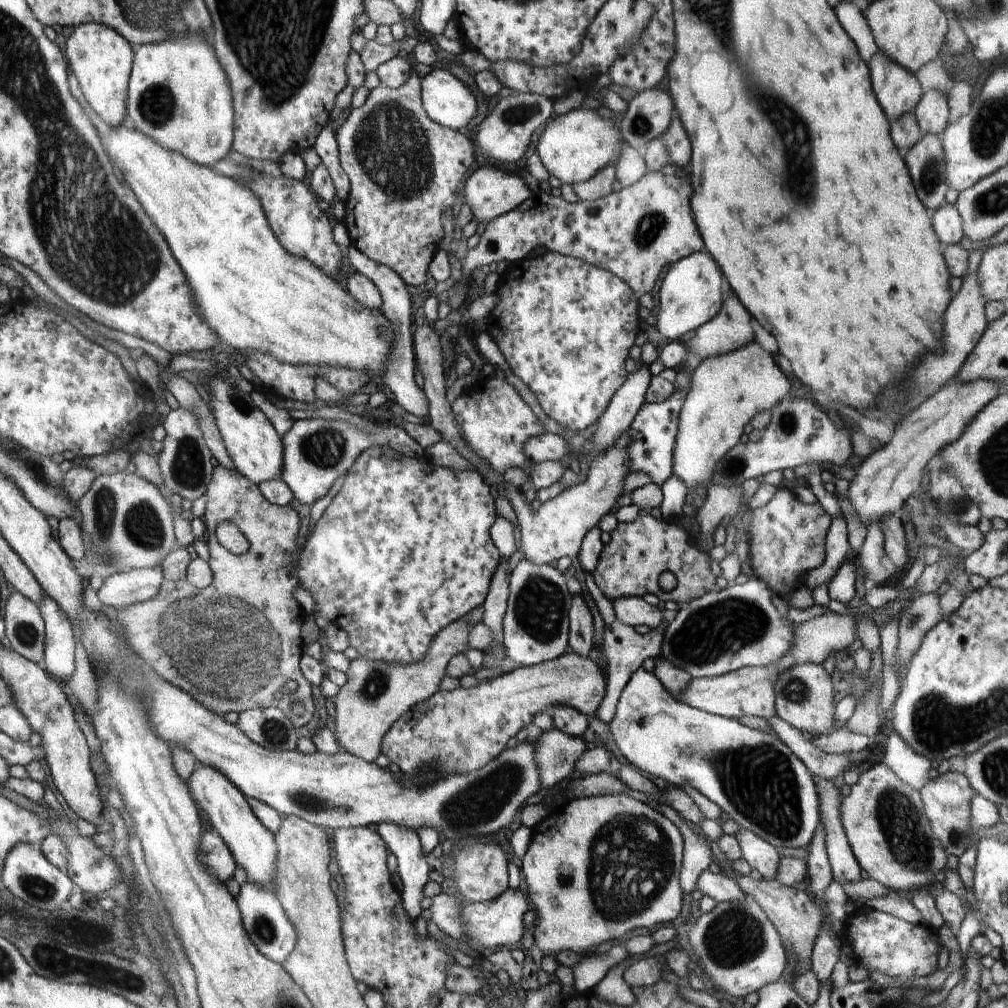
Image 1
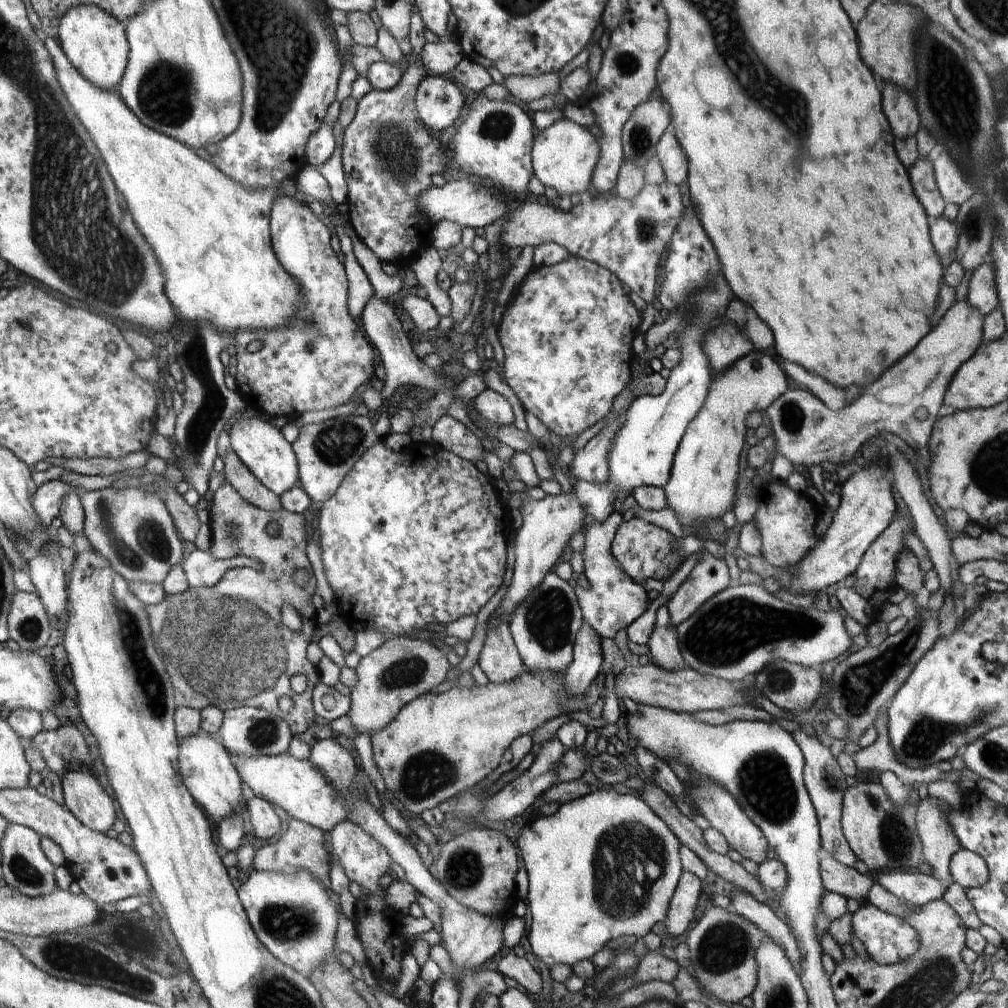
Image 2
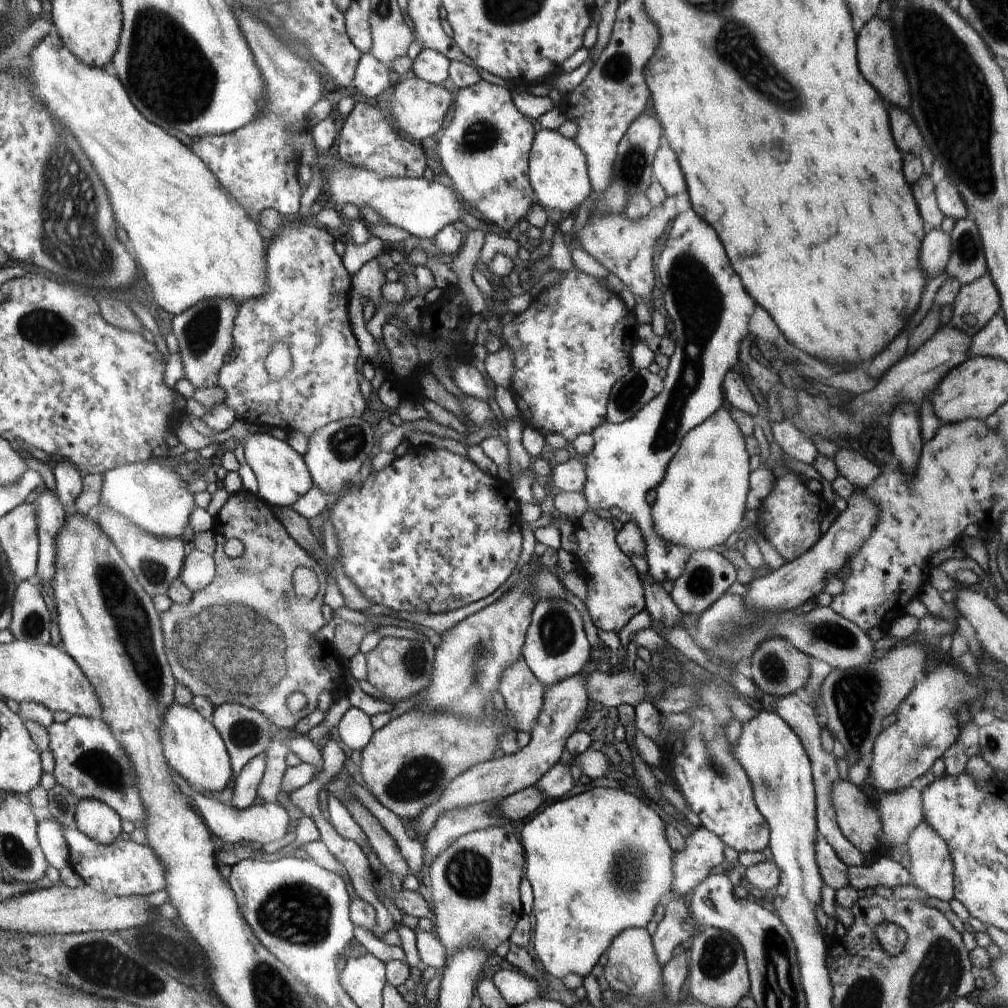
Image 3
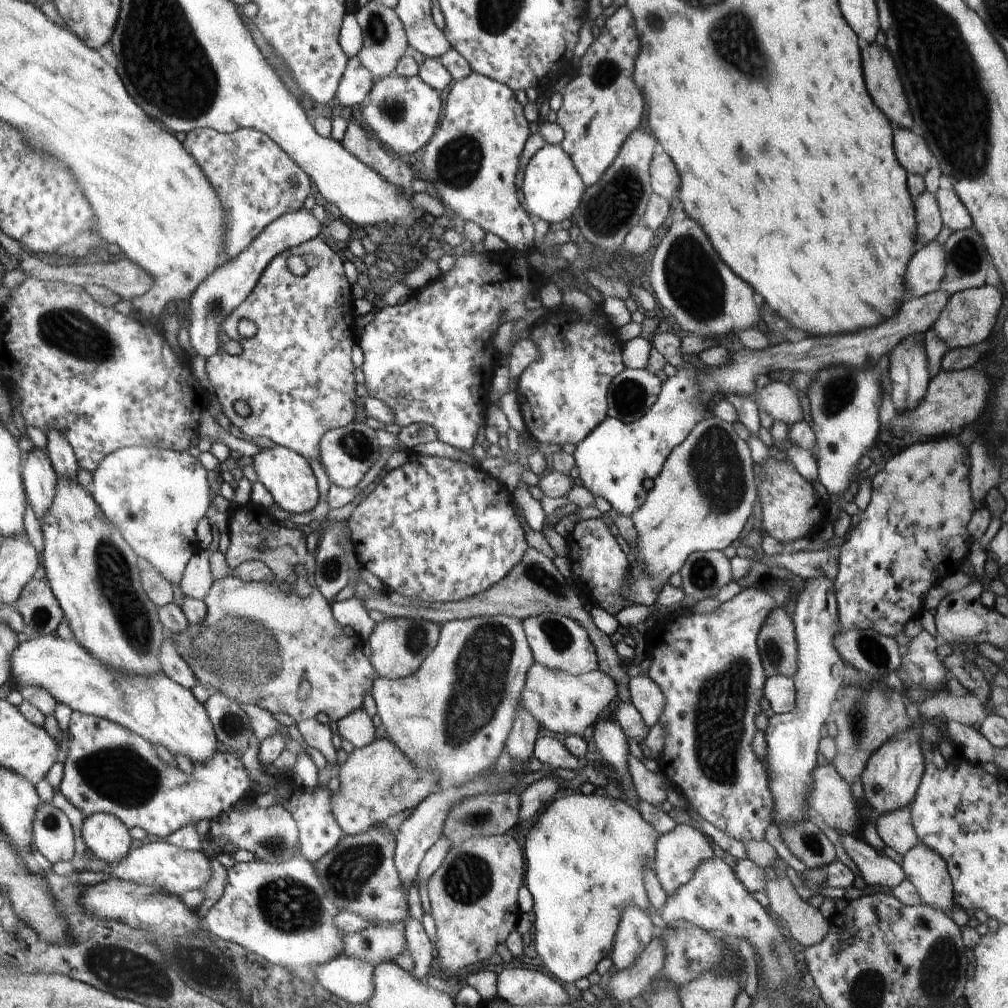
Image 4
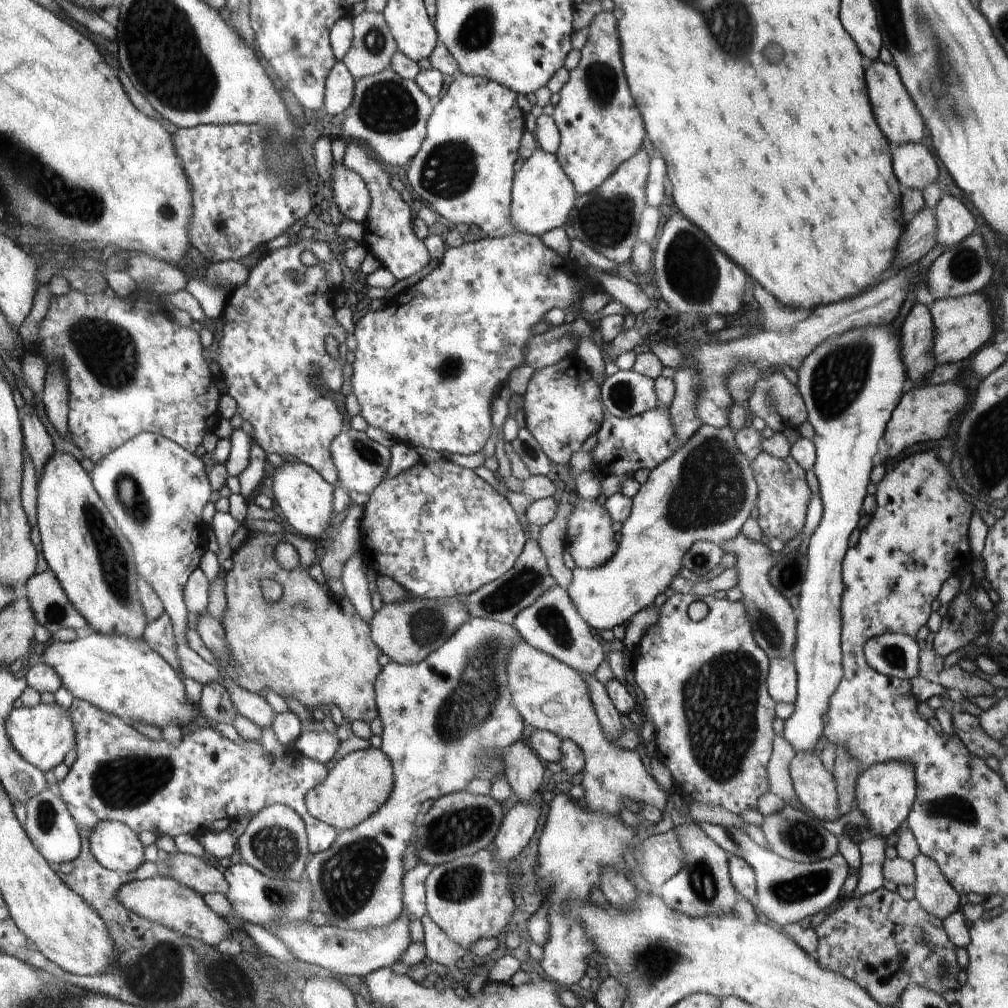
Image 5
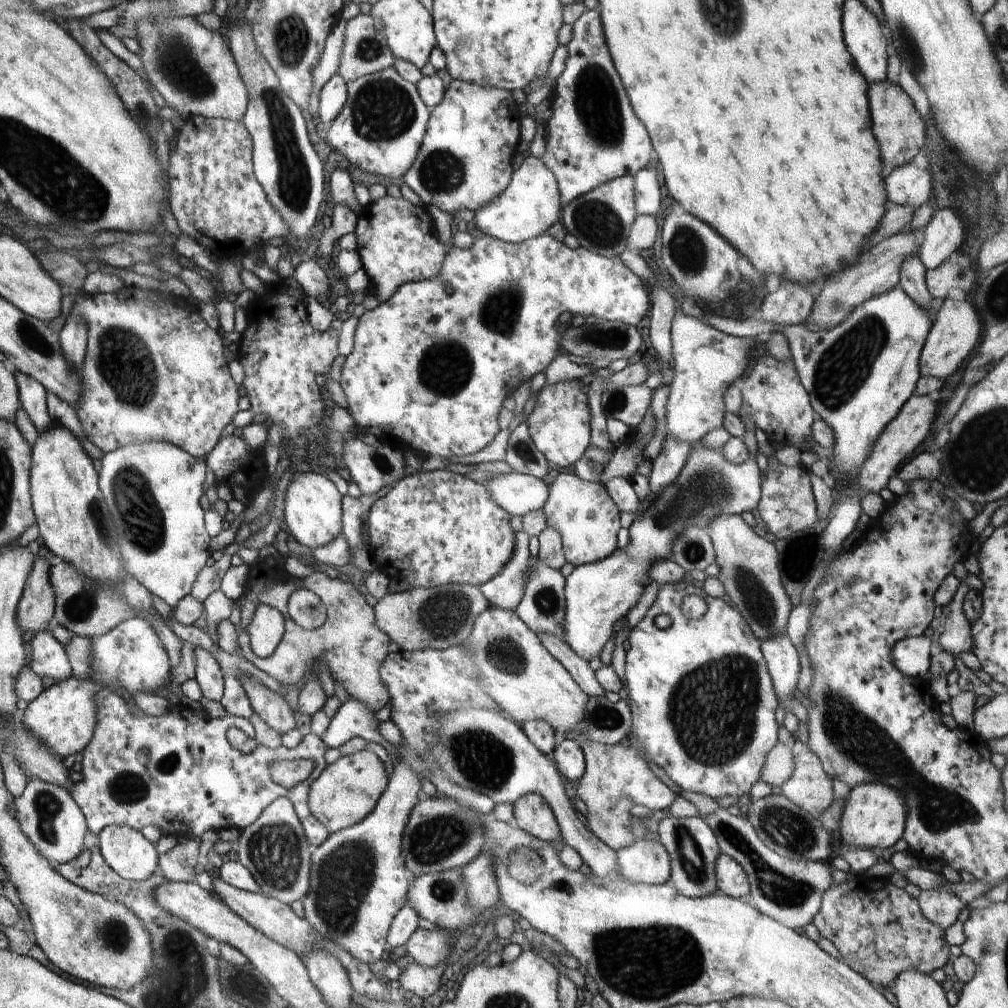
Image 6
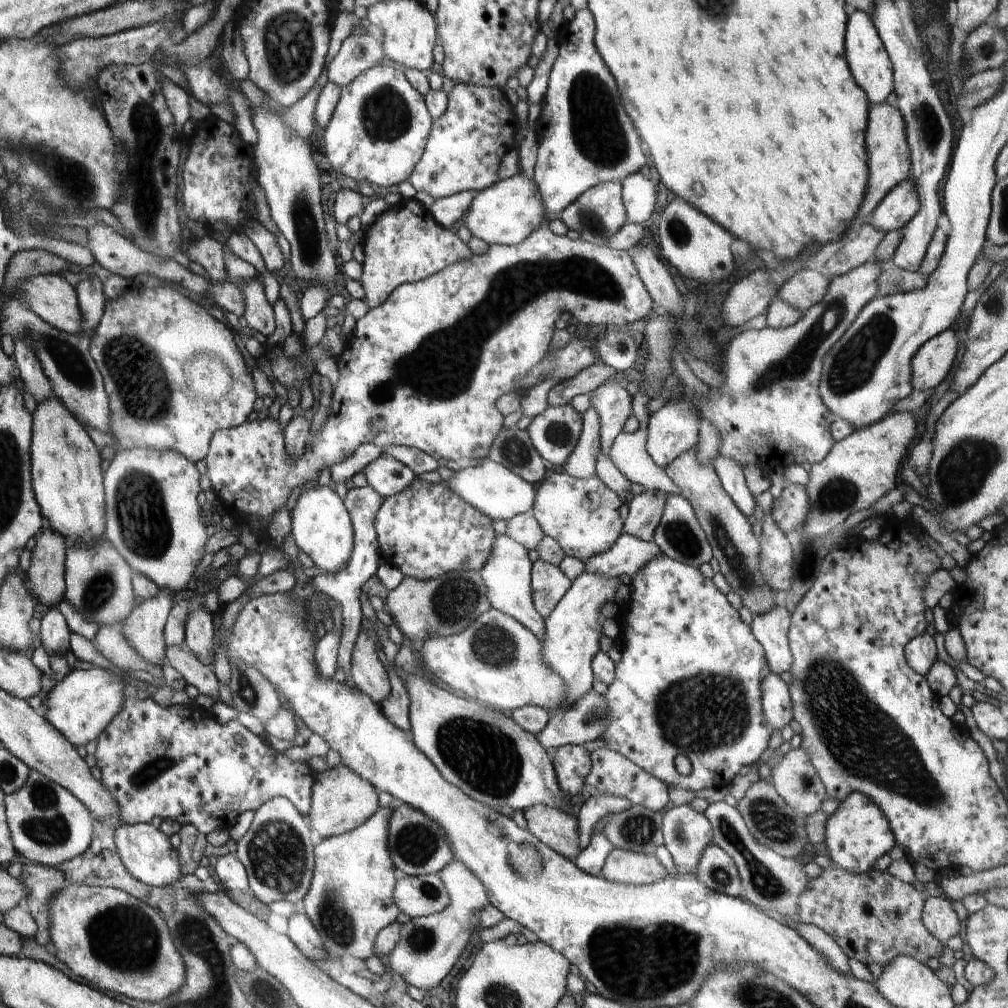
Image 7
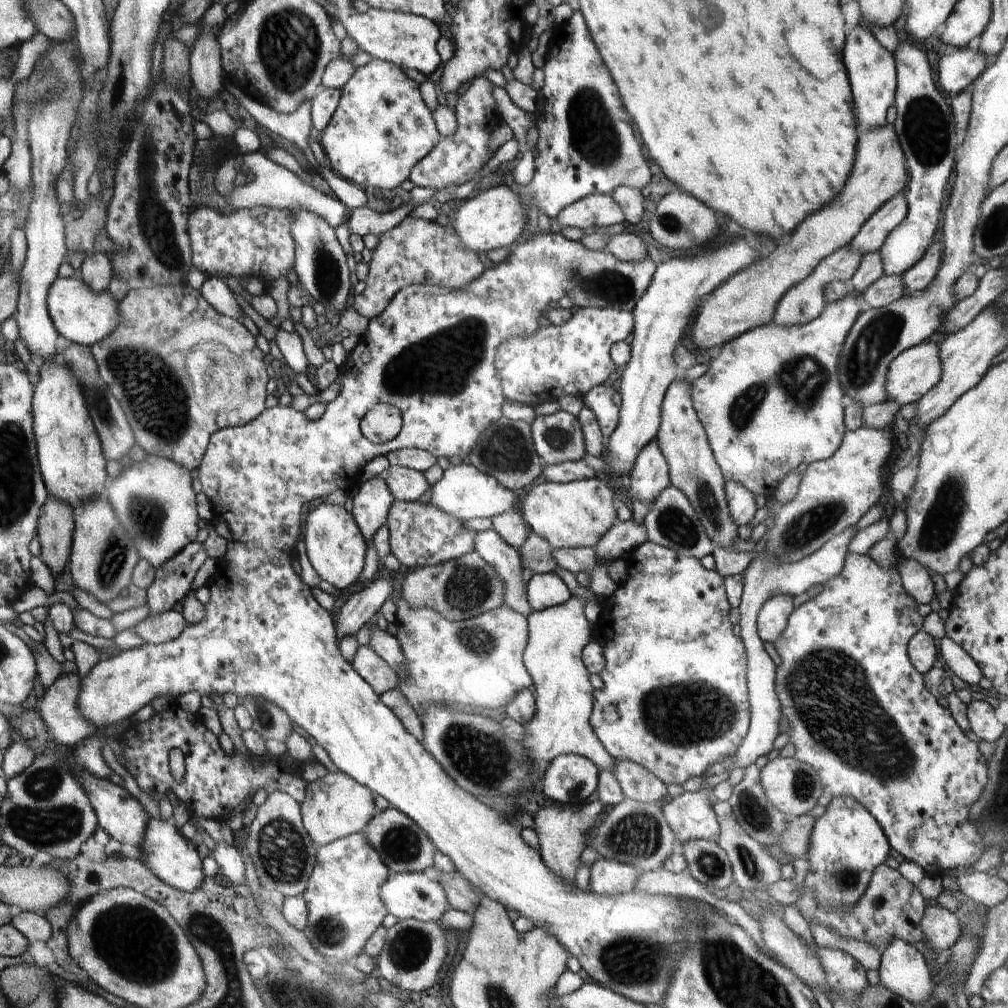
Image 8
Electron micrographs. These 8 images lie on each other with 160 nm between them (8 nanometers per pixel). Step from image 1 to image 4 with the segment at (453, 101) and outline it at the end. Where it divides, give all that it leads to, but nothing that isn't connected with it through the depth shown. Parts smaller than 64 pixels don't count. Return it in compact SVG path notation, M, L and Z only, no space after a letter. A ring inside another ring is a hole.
M392 72L374 82L367 98L358 108L364 118L366 130L370 130L370 134L383 145L399 155L414 154L420 148L424 148L435 135L442 110L442 100L436 89L429 83L422 82L418 75L402 78Z

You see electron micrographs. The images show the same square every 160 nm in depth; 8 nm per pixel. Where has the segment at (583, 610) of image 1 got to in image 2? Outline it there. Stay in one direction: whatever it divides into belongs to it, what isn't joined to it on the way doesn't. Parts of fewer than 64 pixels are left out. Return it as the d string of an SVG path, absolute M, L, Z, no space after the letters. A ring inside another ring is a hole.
M582 622L573 645L573 660L563 674L566 694L585 696L588 688L594 684L602 664L601 637Z

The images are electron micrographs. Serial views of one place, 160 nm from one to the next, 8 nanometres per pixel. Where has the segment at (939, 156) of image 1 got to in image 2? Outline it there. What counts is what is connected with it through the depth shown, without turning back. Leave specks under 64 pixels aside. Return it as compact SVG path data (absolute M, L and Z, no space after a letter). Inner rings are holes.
M921 156L920 160L910 168L910 182L926 214L932 218L940 218L944 213L946 202L938 192L932 162L928 156L926 158Z

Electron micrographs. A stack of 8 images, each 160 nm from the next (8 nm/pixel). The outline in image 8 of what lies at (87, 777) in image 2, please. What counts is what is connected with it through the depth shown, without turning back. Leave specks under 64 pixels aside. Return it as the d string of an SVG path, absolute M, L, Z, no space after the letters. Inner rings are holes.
M149 818L149 824L145 830L144 841L139 846L142 862L148 864L150 870L166 884L176 890L183 890L187 893L194 892L204 884L202 876L202 860L196 852L196 846L192 840L186 839L180 830L176 830L170 820Z

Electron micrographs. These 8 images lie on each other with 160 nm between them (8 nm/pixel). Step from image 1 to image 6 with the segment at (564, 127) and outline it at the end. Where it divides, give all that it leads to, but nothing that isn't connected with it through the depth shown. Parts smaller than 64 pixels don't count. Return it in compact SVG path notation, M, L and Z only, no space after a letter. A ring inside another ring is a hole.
M532 154L526 155L521 166L514 171L513 181L498 200L475 211L474 218L478 228L485 235L507 243L519 243L548 233L558 222L557 178L546 163Z

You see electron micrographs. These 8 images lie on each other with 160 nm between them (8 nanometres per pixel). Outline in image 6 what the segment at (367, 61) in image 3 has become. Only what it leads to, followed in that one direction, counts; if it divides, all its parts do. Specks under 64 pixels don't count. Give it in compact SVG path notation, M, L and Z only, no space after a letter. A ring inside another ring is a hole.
M340 73L333 74L318 93L318 108L316 115L320 116L323 123L332 122L346 104L347 82Z

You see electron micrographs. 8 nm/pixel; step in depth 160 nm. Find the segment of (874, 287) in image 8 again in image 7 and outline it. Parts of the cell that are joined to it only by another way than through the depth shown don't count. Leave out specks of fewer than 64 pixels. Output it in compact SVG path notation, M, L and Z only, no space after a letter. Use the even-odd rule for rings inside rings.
M888 259L883 264L883 273L878 279L878 295L886 296L917 291L926 285L927 276L924 276L920 271L902 270L893 263L893 259Z

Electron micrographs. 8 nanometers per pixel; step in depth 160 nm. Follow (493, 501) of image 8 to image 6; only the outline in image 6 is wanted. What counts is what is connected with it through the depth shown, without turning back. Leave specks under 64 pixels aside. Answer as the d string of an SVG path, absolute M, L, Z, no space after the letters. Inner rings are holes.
M516 471L500 474L485 485L510 516L524 516L542 509L549 495L549 486L542 479Z

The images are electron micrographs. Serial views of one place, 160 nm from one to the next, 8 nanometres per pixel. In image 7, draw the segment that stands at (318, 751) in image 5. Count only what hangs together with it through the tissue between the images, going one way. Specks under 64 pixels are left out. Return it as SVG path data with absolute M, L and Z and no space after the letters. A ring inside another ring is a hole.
M370 485L366 487L349 487L344 500L344 505L350 515L352 524L352 550L344 569L334 575L318 575L311 578L311 586L314 590L323 593L326 597L336 599L342 606L343 628L339 640L338 666L344 670L349 677L351 674L351 656L354 650L356 637L359 635L363 626L362 609L360 608L359 594L362 585L376 574L378 568L377 558L379 557L379 544L375 529L375 516L379 508L383 505L384 497L380 496Z

